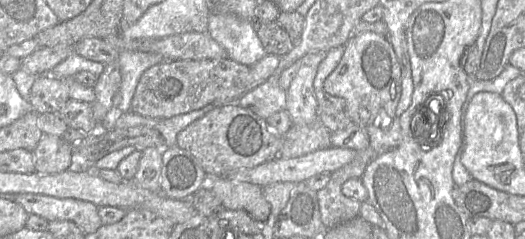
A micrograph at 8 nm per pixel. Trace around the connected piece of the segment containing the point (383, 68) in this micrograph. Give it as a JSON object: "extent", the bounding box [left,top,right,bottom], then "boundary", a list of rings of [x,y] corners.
{"extent":[323,32,401,128],"boundary":[[[373,32],[352,35],[344,45],[344,54],[332,73],[325,79],[323,90],[346,101],[345,113],[350,120],[366,128],[369,125],[388,127],[393,122],[401,95],[401,67],[386,36]]]}

